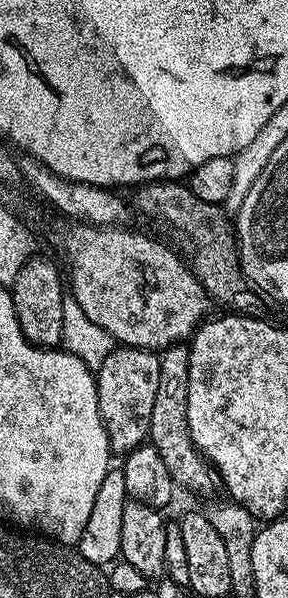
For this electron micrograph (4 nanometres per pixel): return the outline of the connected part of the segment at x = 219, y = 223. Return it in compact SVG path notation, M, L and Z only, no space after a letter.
M181 180L147 182L136 187L135 194L138 208L147 217L154 218L189 238L189 246L193 249L191 269L210 299L214 303L222 302L230 311L252 315L256 311L253 309L257 306L259 294L241 271L241 261L237 255L237 235L230 215L221 206L199 200L199 196L195 196L195 192L191 192Z

